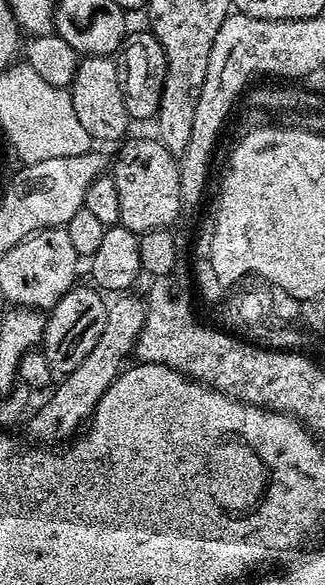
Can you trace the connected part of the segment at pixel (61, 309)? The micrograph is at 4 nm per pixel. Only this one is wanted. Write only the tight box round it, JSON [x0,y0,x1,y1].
[42,284,108,376]

